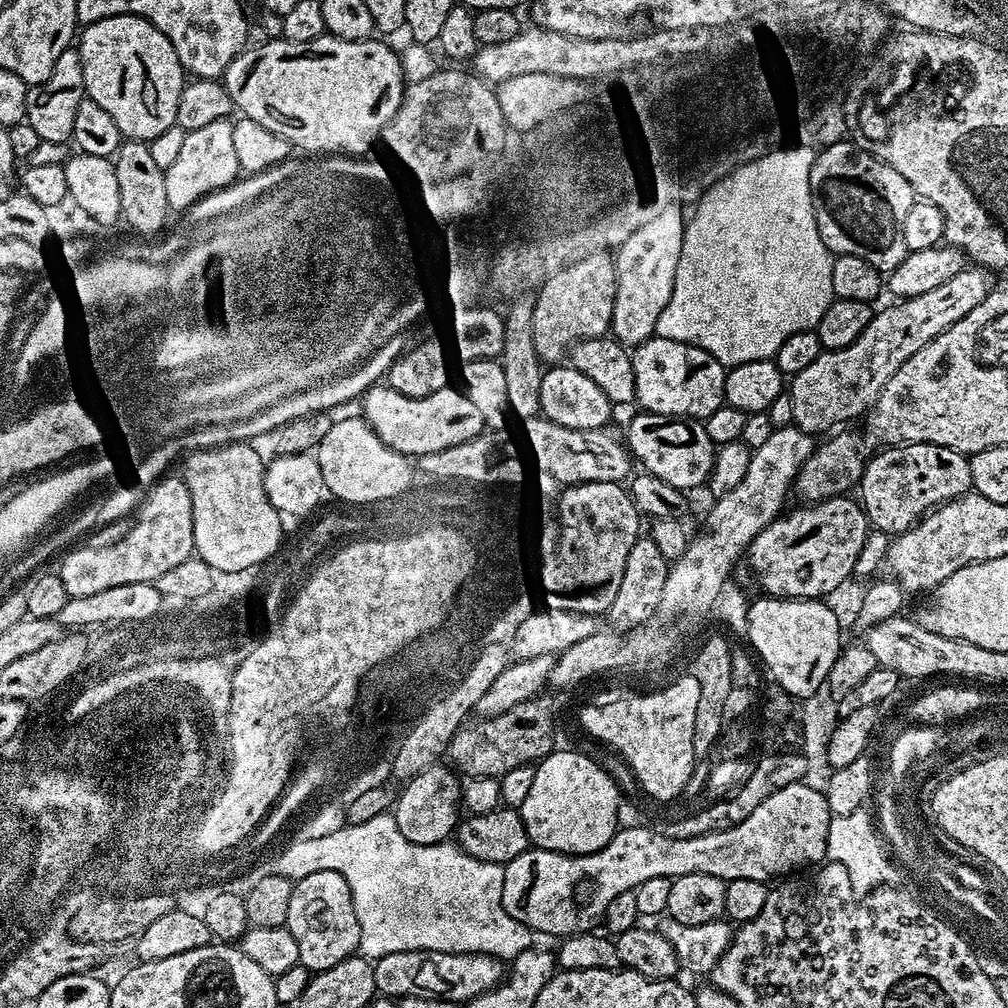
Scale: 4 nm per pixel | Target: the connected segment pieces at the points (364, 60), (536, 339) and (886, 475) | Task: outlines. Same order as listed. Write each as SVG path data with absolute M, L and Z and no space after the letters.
M321 34L312 40L301 40L299 38L288 38L292 40L272 40L276 38L268 38L265 44L260 44L257 48L253 46L245 47L244 51L234 58L234 62L230 62L230 66L224 71L222 77L223 88L228 94L231 103L241 108L243 115L247 119L258 122L258 126L266 126L266 130L270 130L274 134L278 134L282 139L287 140L293 149L301 148L304 154L364 154L372 143L381 139L383 130L386 125L394 118L394 114L399 110L400 103L404 97L406 81L404 79L403 66L400 64L400 57L397 49L392 49L390 45L383 44L382 41L376 40L380 38L369 38L367 40L343 40L337 36Z
M607 255L585 258L550 277L539 289L532 318L534 350L540 360L547 362L562 355L567 344L603 337L612 322L615 289L614 264Z
M898 444L885 447L864 466L858 485L858 503L873 529L887 534L910 530L934 508L973 491L970 459L958 450L933 444Z

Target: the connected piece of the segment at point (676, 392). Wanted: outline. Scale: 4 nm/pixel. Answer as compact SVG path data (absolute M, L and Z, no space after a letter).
M653 335L641 344L635 345L631 353L632 370L634 372L634 386L636 387L635 403L641 404L645 413L665 418L691 418L702 422L714 410L718 410L724 404L724 378L726 369L719 364L710 354L706 354L701 348L695 348L692 344L683 344L670 338L662 338Z

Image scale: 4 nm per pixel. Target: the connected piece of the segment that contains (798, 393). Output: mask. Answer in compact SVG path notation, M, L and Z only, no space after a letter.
M965 266L950 282L942 282L942 286L926 290L926 294L901 299L893 308L884 308L881 312L879 309L858 339L844 349L821 351L810 366L791 377L786 392L788 408L792 411L791 423L806 433L819 434L847 425L844 423L855 416L863 417L876 403L878 394L882 394L886 382L890 382L894 370L898 370L910 354L918 354L926 342L966 318L974 306L991 294L994 290L991 275L987 267Z

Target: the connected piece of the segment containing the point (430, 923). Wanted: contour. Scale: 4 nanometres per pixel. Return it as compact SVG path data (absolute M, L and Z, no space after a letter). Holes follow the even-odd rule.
M391 815L388 820L380 820L380 824L392 824L392 860L364 860L364 864L356 864L356 860L352 860L352 864L344 864L342 873L352 895L354 910L358 914L359 955L381 958L402 950L438 950L481 952L507 961L533 947L532 929L521 920L510 918L502 906L504 865L472 856L456 842L416 845L407 841L402 836L402 830L398 830L395 815ZM348 872L364 872L364 876L348 876Z

